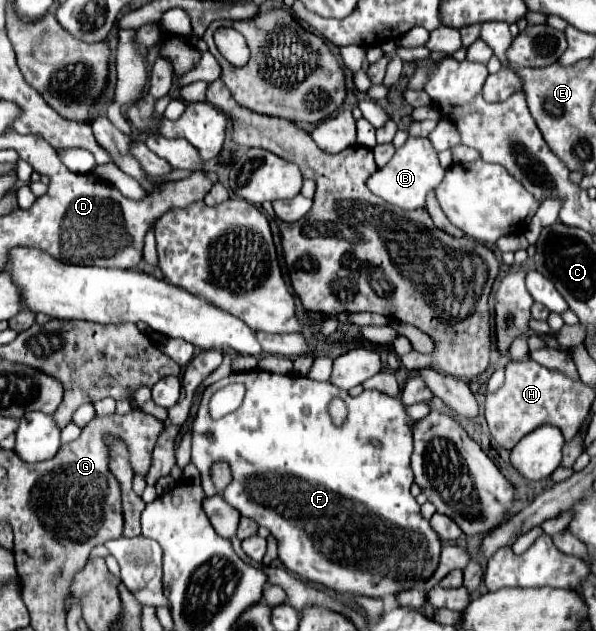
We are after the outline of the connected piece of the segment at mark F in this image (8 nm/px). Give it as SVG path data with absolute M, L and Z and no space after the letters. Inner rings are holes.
M249 370L249 372L233 372L229 374L225 380L219 380L215 384L211 384L203 398L201 398L201 406L197 410L197 418L193 422L193 452L191 452L191 462L197 466L197 470L201 472L201 484L203 484L203 492L205 496L215 496L217 488L213 484L211 478L211 466L215 462L227 462L231 468L231 482L229 486L221 492L221 496L241 512L241 516L251 518L253 522L257 522L259 526L265 526L277 540L279 540L279 560L283 562L283 566L297 574L301 580L311 582L311 584L321 584L325 588L337 590L337 592L349 592L349 594L361 594L361 596L389 596L389 594L397 594L401 590L413 588L417 584L423 584L427 578L433 576L437 564L439 564L439 552L441 552L441 540L439 536L435 536L435 530L431 528L429 520L425 520L421 516L421 506L417 504L417 500L411 496L409 488L413 484L413 470L411 470L411 454L413 454L413 436L411 436L411 420L405 414L405 406L401 404L399 398L387 396L379 390L363 390L363 394L359 394L357 398L351 398L345 390L335 388L333 392L333 384L329 382L315 382L309 380L305 376L297 376L297 374L275 374L275 372L267 372L267 370ZM229 382L243 382L247 392L245 392L245 400L243 406L237 408L233 414L227 414L225 420L211 420L209 416L209 398L213 396L215 390L219 390L221 386L229 384ZM333 398L341 398L347 406L347 418L343 420L341 426L335 426L329 414L329 404Z

